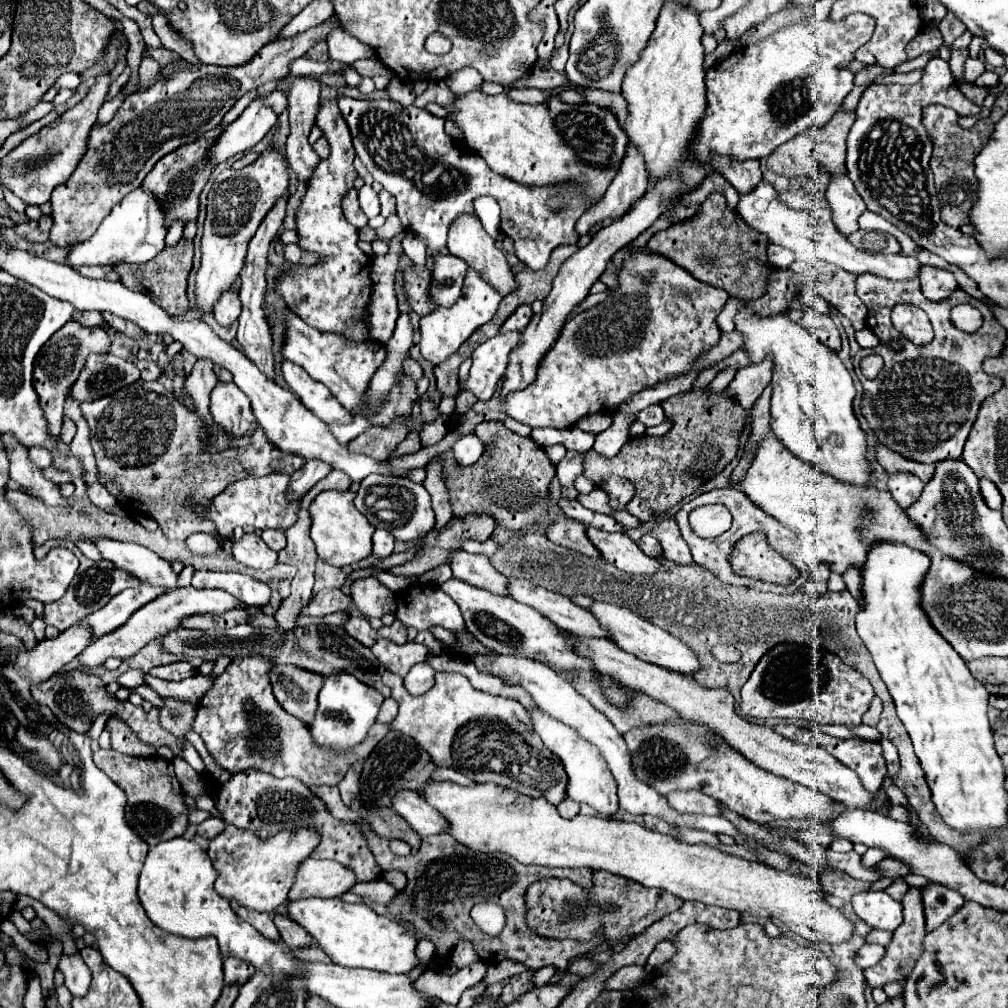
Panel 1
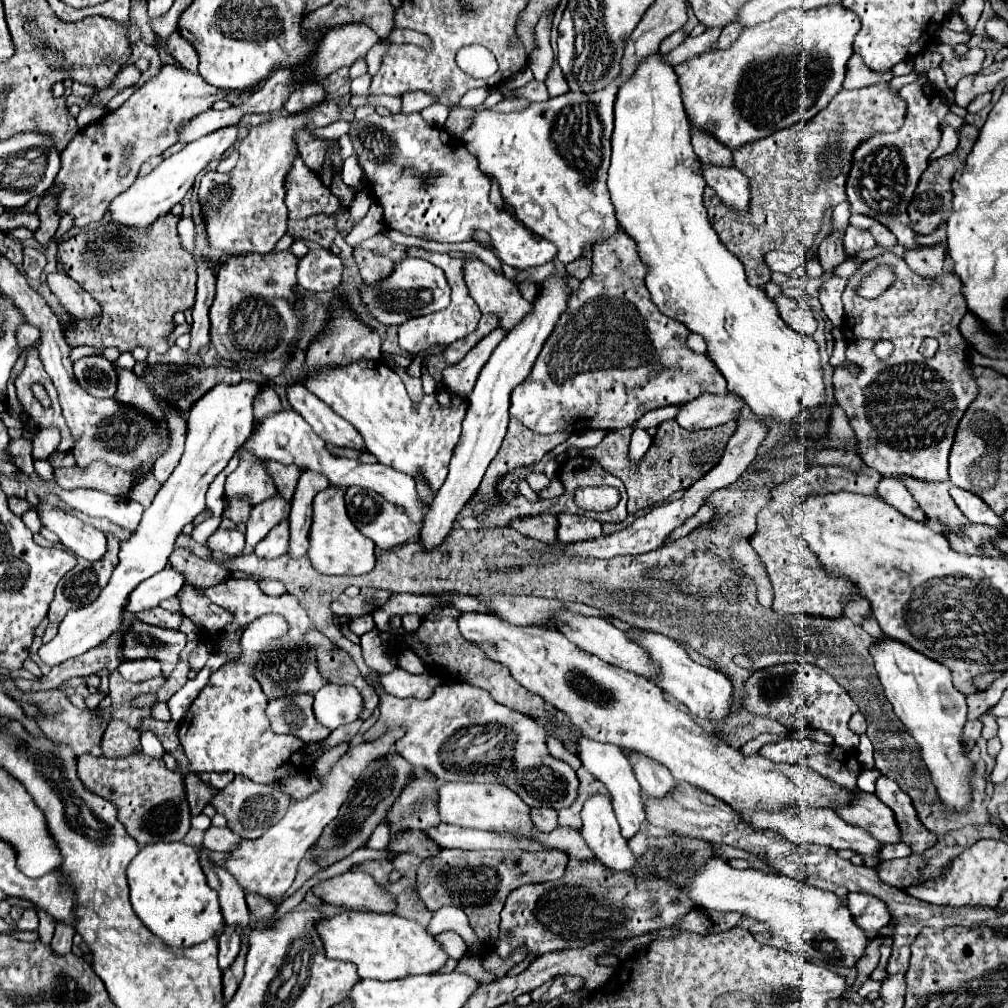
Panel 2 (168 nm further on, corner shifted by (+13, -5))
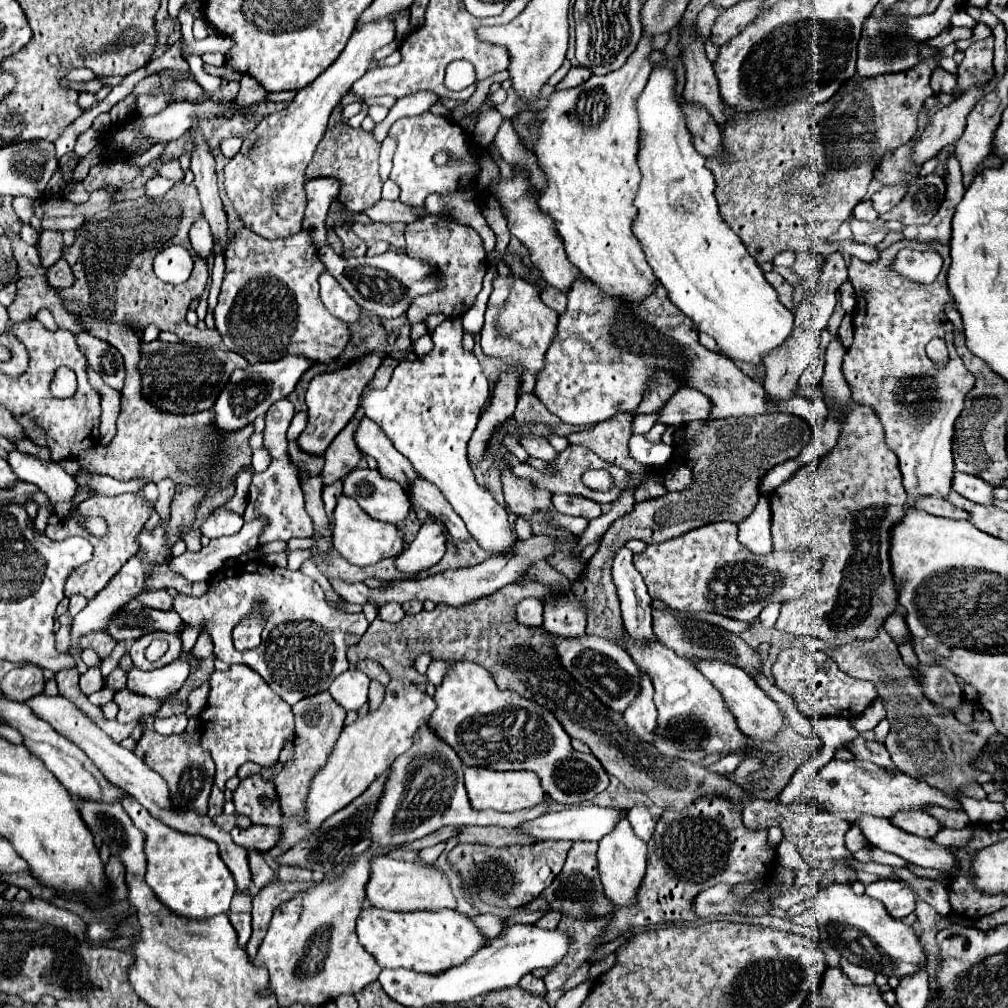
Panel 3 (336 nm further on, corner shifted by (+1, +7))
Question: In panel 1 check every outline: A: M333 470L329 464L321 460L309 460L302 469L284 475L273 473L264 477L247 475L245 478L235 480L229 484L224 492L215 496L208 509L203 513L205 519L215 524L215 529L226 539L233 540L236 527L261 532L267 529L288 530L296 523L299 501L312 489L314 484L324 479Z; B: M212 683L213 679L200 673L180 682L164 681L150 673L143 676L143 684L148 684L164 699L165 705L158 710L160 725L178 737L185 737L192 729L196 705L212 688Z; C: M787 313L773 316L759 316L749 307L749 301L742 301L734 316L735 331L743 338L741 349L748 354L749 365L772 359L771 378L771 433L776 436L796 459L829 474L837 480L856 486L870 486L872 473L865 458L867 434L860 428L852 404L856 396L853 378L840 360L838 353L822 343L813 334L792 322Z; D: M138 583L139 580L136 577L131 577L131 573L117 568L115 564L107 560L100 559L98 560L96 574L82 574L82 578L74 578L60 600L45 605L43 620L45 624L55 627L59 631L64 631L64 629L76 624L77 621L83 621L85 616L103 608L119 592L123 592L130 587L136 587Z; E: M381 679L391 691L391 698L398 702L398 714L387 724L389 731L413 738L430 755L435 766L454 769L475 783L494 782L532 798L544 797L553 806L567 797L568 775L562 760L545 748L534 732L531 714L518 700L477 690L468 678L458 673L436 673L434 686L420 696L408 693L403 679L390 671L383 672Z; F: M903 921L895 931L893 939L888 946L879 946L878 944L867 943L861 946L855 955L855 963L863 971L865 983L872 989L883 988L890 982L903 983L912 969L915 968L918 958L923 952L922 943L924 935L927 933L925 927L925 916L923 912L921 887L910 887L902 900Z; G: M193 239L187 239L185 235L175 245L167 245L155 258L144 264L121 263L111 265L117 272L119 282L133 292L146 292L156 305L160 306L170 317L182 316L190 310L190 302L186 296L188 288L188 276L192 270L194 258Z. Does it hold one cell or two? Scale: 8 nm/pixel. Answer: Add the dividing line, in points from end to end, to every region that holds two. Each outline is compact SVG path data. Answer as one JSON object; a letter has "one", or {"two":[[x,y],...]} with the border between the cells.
{"A":{"two":[[289,475],[287,485],[284,488],[284,496],[290,502],[297,502]]},"B":{"two":[[164,699],[186,700],[195,705]]},"C":"one","D":"one","E":"one","F":{"two":[[885,947],[884,954],[879,962],[862,970]]},"G":"one"}

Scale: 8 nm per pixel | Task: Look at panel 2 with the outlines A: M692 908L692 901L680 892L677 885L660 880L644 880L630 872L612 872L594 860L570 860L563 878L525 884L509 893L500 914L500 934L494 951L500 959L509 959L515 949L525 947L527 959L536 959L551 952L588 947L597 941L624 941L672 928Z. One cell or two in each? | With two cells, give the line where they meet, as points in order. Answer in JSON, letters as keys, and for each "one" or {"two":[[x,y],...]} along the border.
{"A":"one"}

